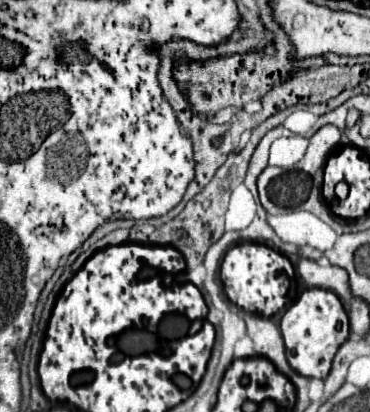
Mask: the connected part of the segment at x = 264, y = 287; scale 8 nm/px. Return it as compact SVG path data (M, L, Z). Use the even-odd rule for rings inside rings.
M238 243L234 245L220 267L220 279L226 297L240 309L248 313L258 313L260 317L272 317L278 309L286 305L286 293L294 279L294 267L286 255L274 251L262 243Z

